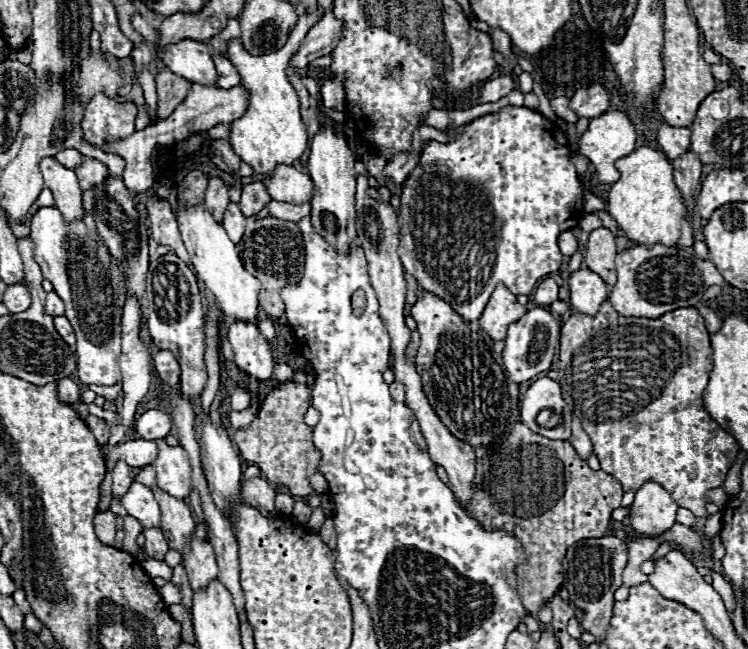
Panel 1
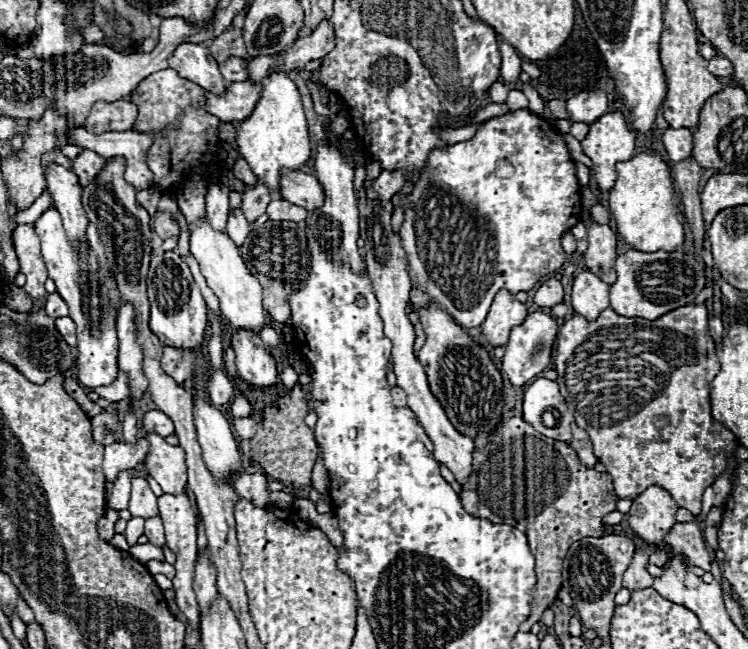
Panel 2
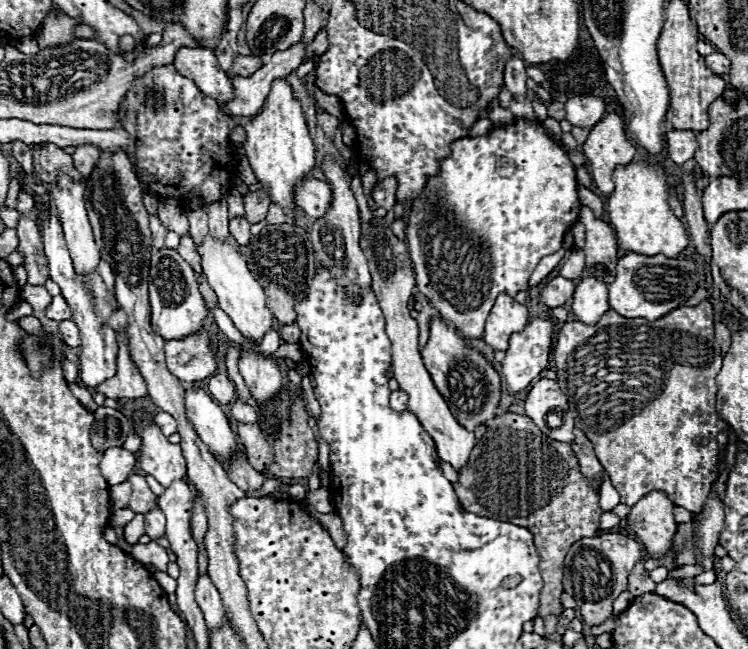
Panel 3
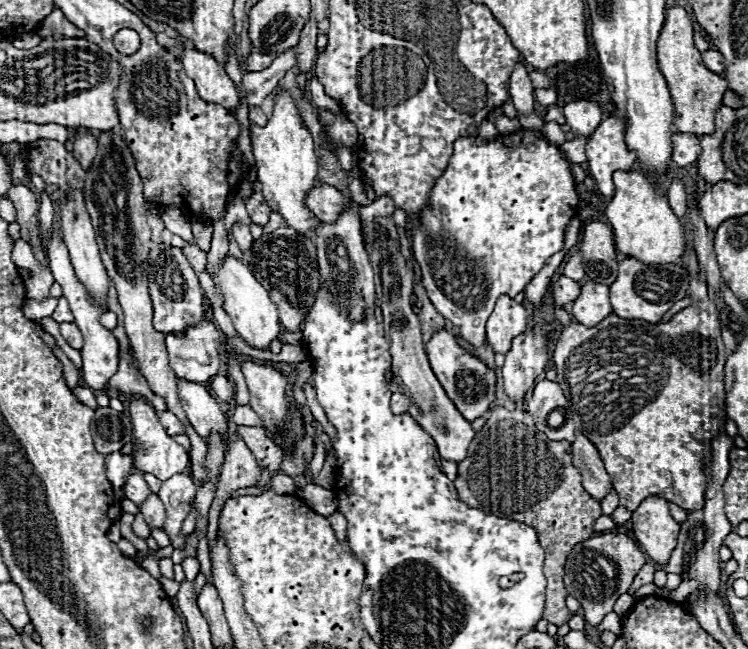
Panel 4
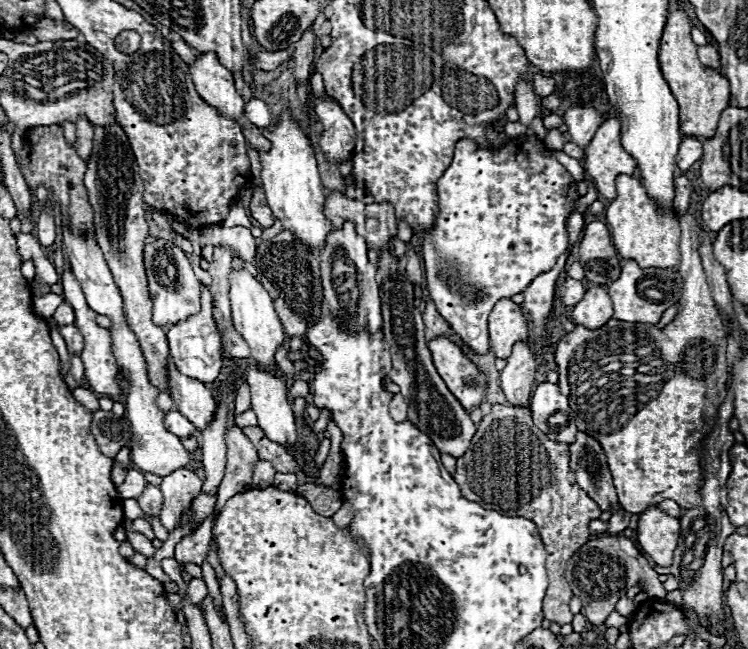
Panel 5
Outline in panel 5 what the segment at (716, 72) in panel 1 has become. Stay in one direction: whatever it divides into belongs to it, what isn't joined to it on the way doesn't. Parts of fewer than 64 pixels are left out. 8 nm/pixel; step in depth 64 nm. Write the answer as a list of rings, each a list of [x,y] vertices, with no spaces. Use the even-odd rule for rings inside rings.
[[[712,44],[698,46],[698,56],[700,56],[702,64],[708,66],[708,68],[714,68],[714,70],[720,70],[720,68],[722,68],[722,64],[720,64],[720,56],[718,56],[718,50],[716,50]]]

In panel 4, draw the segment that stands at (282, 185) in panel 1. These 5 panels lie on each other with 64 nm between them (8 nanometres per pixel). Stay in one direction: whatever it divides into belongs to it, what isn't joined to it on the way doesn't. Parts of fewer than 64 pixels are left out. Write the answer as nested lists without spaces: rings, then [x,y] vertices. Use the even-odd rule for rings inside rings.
[[[314,184],[306,196],[306,208],[322,222],[334,222],[344,208],[344,196],[340,190],[328,184]]]

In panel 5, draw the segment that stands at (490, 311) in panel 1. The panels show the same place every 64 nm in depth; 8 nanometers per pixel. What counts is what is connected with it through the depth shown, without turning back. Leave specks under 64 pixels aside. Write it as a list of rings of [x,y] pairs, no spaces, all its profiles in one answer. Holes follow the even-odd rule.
[[[502,298],[488,318],[490,330],[490,348],[498,358],[508,358],[512,346],[518,340],[528,338],[528,326],[524,310],[520,304],[514,304],[510,298]]]

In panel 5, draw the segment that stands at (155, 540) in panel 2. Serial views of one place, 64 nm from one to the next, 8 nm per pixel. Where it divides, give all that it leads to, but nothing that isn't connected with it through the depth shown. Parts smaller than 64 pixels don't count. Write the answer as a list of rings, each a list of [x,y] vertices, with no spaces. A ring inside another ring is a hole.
[[[148,484],[146,490],[142,492],[142,496],[138,498],[138,504],[140,504],[140,508],[142,508],[142,512],[144,512],[146,516],[160,518],[160,508],[162,508],[162,494],[160,494],[160,488]]]

